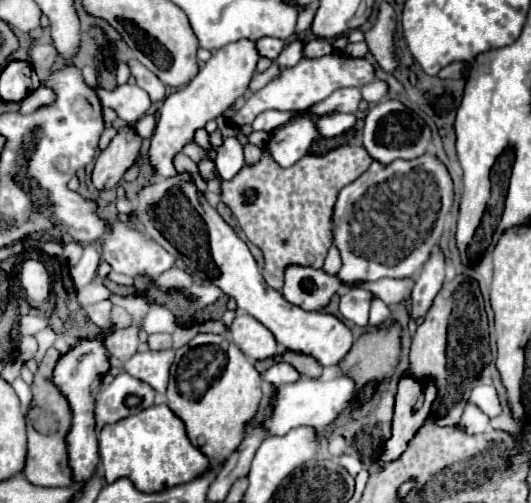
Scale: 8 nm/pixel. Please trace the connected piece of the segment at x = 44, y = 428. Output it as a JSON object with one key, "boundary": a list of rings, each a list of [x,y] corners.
{"boundary":[[[51,347],[47,349],[39,371],[35,373],[33,389],[33,403],[29,407],[29,421],[27,421],[27,439],[29,439],[29,453],[25,463],[25,477],[33,485],[41,487],[70,487],[73,485],[73,473],[69,473],[69,453],[65,453],[65,433],[69,433],[69,401],[65,401],[63,393],[53,385],[53,365],[57,365],[57,357],[61,353]]]}

